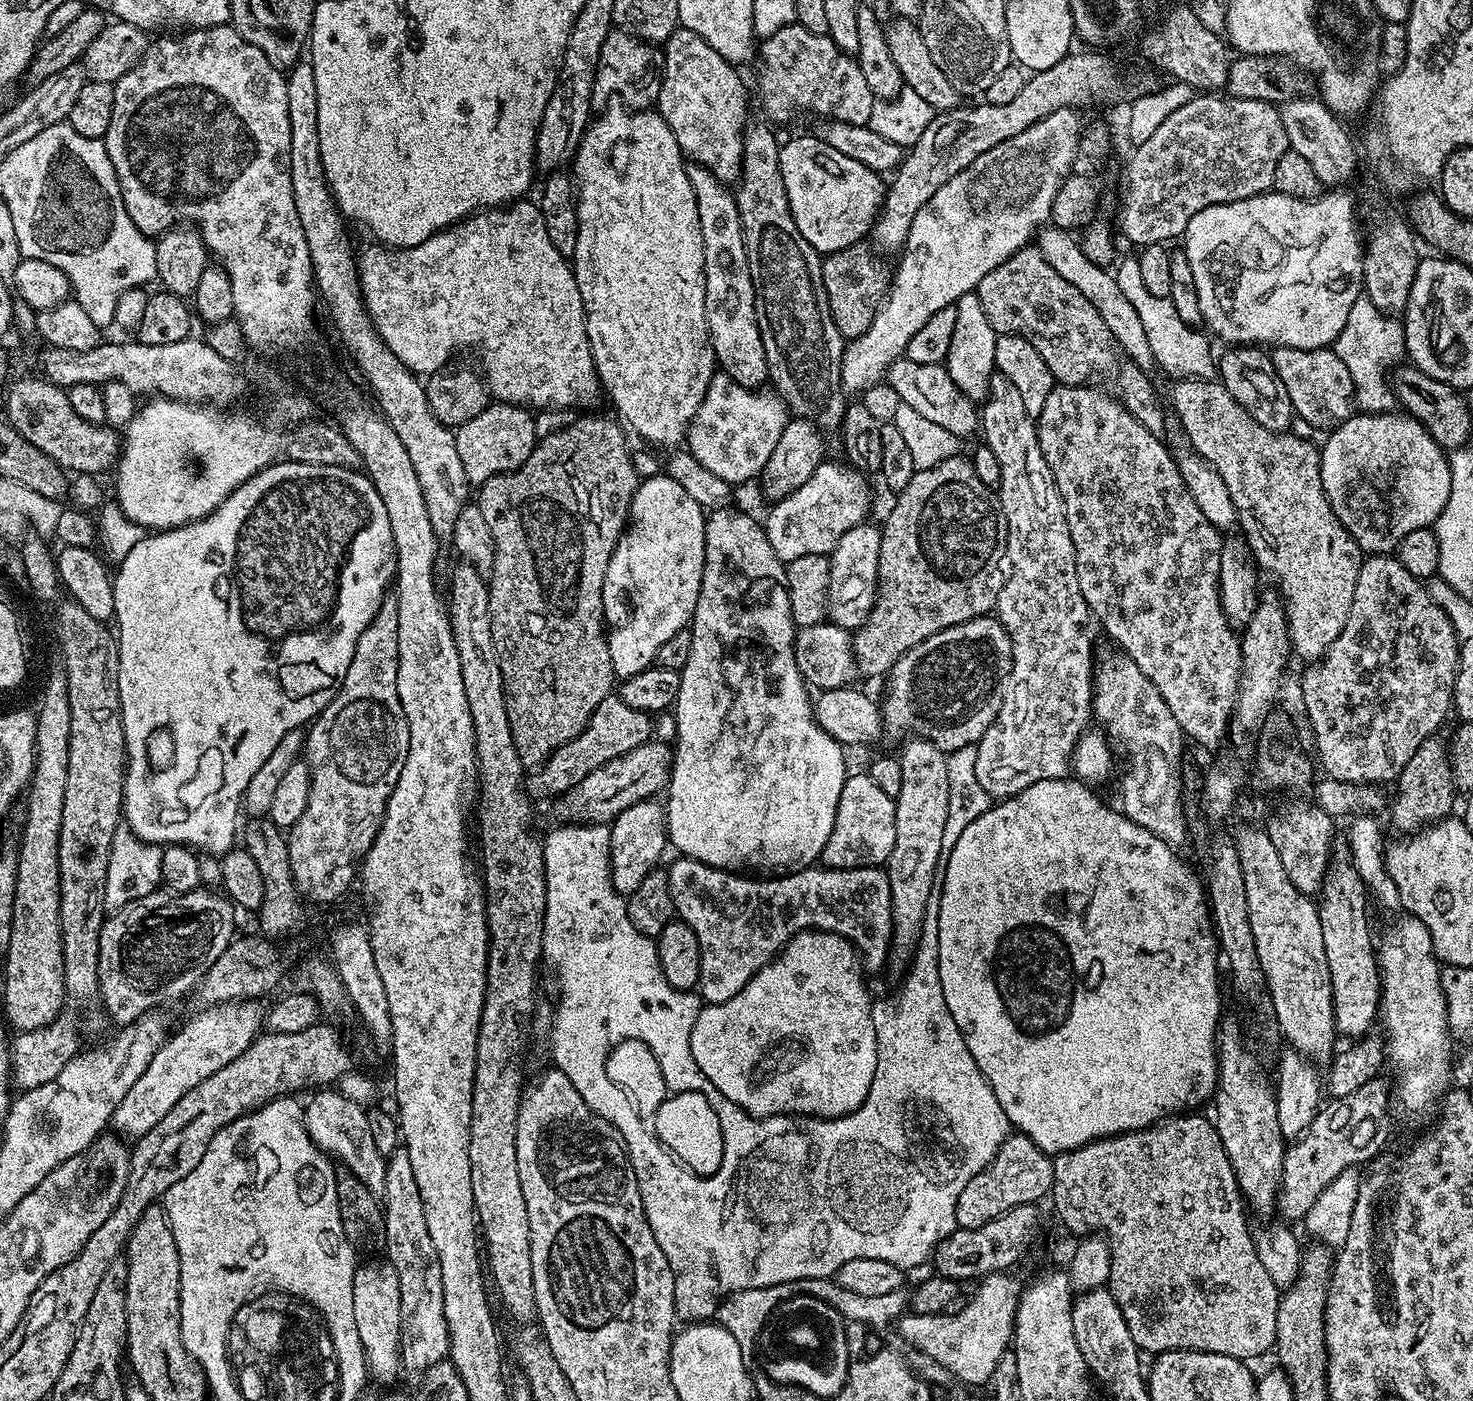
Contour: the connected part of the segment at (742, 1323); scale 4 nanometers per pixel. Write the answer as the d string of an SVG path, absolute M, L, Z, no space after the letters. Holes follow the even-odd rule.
M825 1278L822 1280L795 1280L778 1286L731 1292L729 1296L720 1301L715 1319L723 1331L734 1334L734 1342L742 1350L742 1358L748 1362L752 1360L755 1352L757 1355L758 1341L761 1339L766 1325L773 1319L773 1317L771 1318L772 1311L775 1313L782 1301L798 1295L818 1298L818 1302L826 1302L830 1306L834 1306L834 1310L838 1310L838 1314L842 1314L845 1322L852 1323L853 1320L854 1323L865 1324L868 1328L891 1329L895 1325L896 1319L905 1315L910 1308L910 1296L904 1288L894 1290L890 1294L862 1298L862 1294L854 1294L854 1290L846 1290L846 1286L836 1283L835 1279ZM756 1339L758 1339L757 1344Z

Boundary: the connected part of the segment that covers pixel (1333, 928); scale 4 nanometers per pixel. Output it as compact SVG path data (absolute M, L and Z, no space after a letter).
M1336 834L1332 837L1332 853L1328 856L1328 869L1326 870L1326 874L1324 875L1324 881L1322 882L1322 886L1320 887L1320 891L1318 893L1318 907L1320 910L1320 921L1322 922L1322 942L1326 945L1326 966L1330 966L1330 986L1332 987L1332 1002L1333 1002L1333 1010L1334 1010L1334 1022L1336 1023L1336 1031L1339 1033L1341 1037L1344 1036L1352 1036L1348 1038L1359 1038L1365 1033L1369 1031L1368 1028L1372 1024L1372 1018L1378 1014L1378 1007L1379 1007L1379 1000L1380 1000L1380 965L1378 963L1378 948L1377 945L1374 943L1374 936L1372 940L1372 928L1368 925L1368 900L1370 901L1369 893L1366 891L1364 883L1360 881L1360 875L1358 874L1356 867L1354 866L1354 862L1352 861L1352 851L1350 850L1350 846L1348 845L1348 838L1347 835L1344 834Z

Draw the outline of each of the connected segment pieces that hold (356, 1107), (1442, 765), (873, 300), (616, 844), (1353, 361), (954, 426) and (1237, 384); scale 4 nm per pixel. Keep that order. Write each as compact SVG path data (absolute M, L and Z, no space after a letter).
M320 1090L309 1104L303 1105L304 1129L316 1143L321 1152L333 1161L344 1163L343 1167L374 1194L383 1193L386 1182L386 1157L374 1146L374 1138L370 1135L368 1112L361 1105L352 1101L339 1090Z
M1439 735L1432 736L1418 750L1414 750L1414 758L1406 762L1406 766L1400 771L1395 781L1396 797L1390 800L1390 813L1392 812L1392 824L1396 828L1408 828L1404 830L1419 830L1429 824L1435 824L1449 815L1452 808L1452 771L1448 761L1447 743Z
M863 243L852 244L849 248L827 253L822 259L822 286L826 290L830 314L845 338L862 335L889 289L890 268L875 256L877 253L871 247L864 247Z
M649 798L634 802L610 824L610 858L608 869L612 875L612 885L619 896L630 897L645 881L646 876L658 868L668 843L668 821L666 808L659 799Z
M1362 294L1356 299L1354 306L1350 306L1350 318L1346 318L1342 334L1338 334L1334 351L1337 358L1344 363L1343 371L1352 379L1353 393L1368 391L1376 396L1387 397L1390 384L1380 372L1389 373L1405 359L1403 323L1389 313L1378 310L1378 306L1374 306L1374 302Z
M907 358L894 361L886 375L887 383L897 385L900 390L900 402L911 406L922 414L922 418L930 418L930 422L938 422L942 430L950 430L958 438L965 438L978 428L978 408L969 396L962 394L948 373L944 364L927 364L914 362Z
M1232 346L1224 351L1228 352L1218 356L1218 380L1230 390L1234 402L1238 402L1258 426L1271 432L1288 432L1294 421L1292 403L1286 386L1282 386L1282 378L1278 378L1278 370L1272 365L1271 355L1260 346Z

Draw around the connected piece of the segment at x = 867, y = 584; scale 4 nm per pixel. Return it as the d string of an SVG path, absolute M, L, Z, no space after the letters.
M863 522L848 530L829 553L826 616L827 619L843 629L852 632L860 628L869 616L876 600L878 554L881 553L881 532L877 525Z

